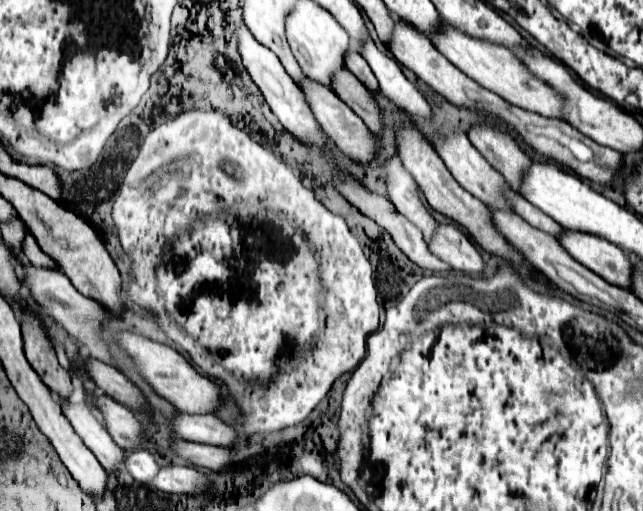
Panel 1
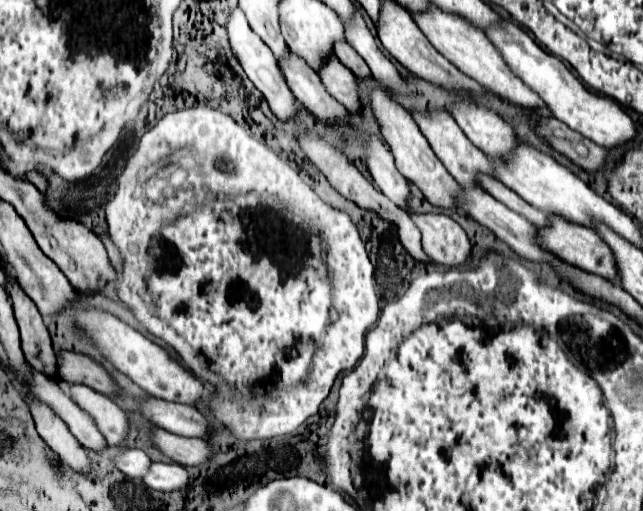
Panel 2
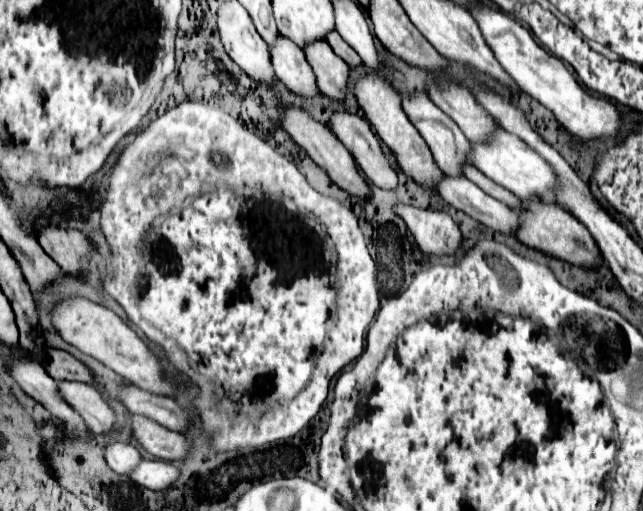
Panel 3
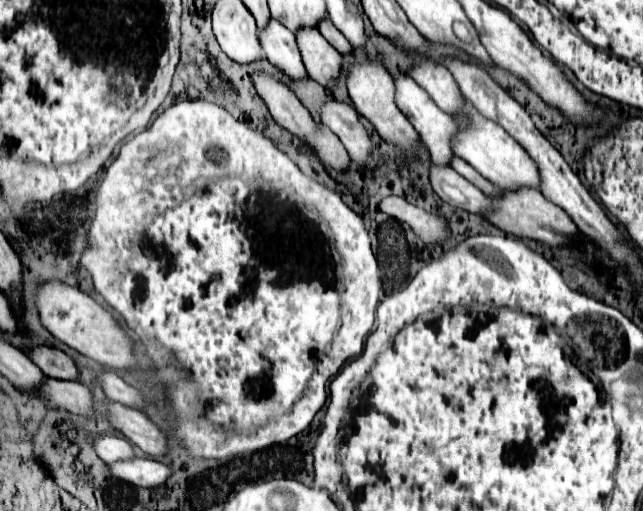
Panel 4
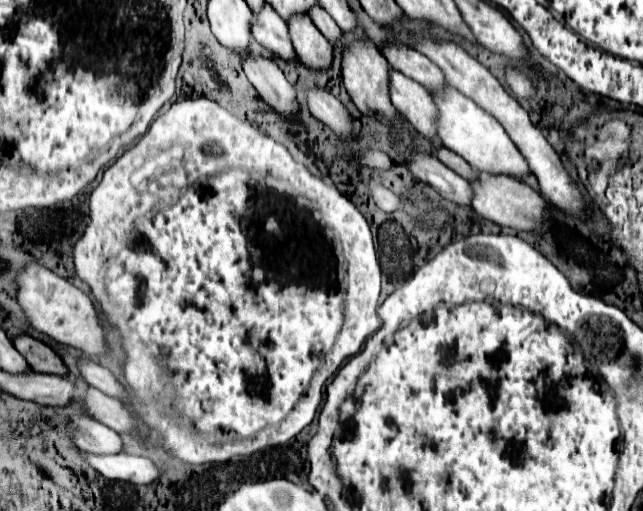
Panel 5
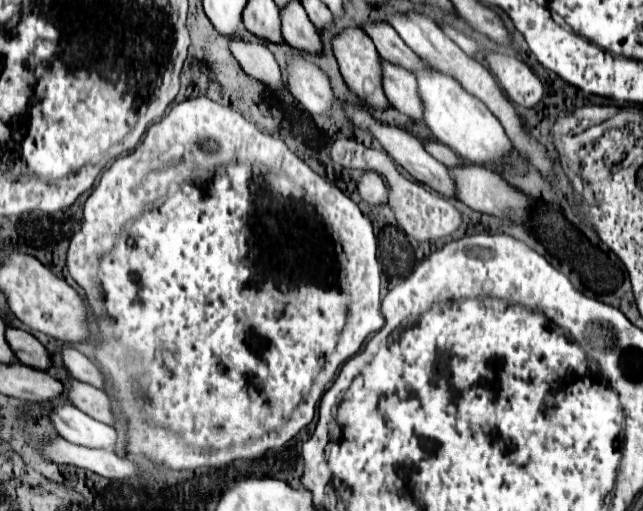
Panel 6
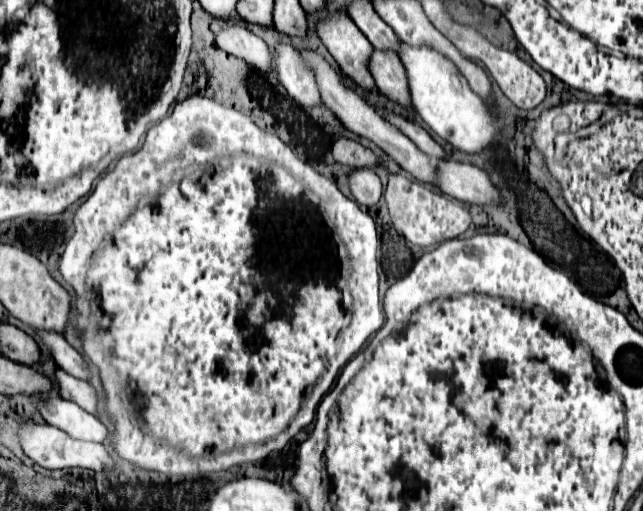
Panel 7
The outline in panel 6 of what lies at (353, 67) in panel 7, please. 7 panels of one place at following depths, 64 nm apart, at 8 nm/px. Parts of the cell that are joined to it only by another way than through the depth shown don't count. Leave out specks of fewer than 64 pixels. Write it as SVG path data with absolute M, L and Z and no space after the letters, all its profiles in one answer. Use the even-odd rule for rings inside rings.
M348 28L332 40L332 46L334 46L334 56L340 64L342 78L346 82L346 86L358 96L362 106L372 106L372 108L380 108L380 110L390 108L390 102L386 100L384 88L382 88L382 58L378 54L376 46L372 44L372 38L366 36L364 30Z

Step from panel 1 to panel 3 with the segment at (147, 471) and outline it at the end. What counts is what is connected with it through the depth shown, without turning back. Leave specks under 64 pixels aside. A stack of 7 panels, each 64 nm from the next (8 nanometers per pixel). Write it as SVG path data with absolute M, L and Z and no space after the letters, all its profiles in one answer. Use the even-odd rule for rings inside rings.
M116 442L116 444L110 444L106 448L106 462L108 462L108 466L114 472L128 474L128 472L132 472L142 462L142 454L132 444Z

